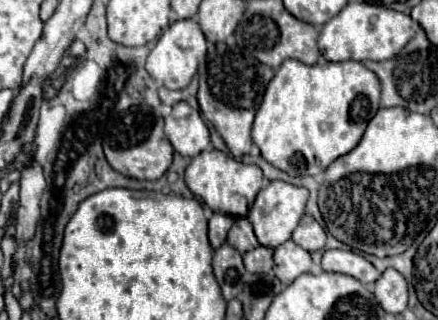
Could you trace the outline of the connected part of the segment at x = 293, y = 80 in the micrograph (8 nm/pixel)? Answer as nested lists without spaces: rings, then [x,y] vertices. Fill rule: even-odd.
[[[319,51],[319,58],[315,64],[301,64],[299,60],[285,60],[281,64],[273,80],[267,84],[263,102],[255,114],[251,138],[259,146],[261,156],[271,166],[287,172],[289,176],[315,176],[321,174],[333,160],[351,152],[359,144],[367,122],[375,116],[377,110],[379,80],[375,72],[354,60],[326,61]]]

